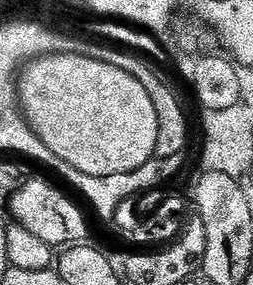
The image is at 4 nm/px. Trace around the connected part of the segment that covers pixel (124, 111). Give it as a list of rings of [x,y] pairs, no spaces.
[[[44,53],[28,60],[17,73],[17,100],[29,127],[69,167],[85,175],[121,175],[146,166],[157,153],[158,123],[153,101],[141,83],[121,67],[80,53]]]

